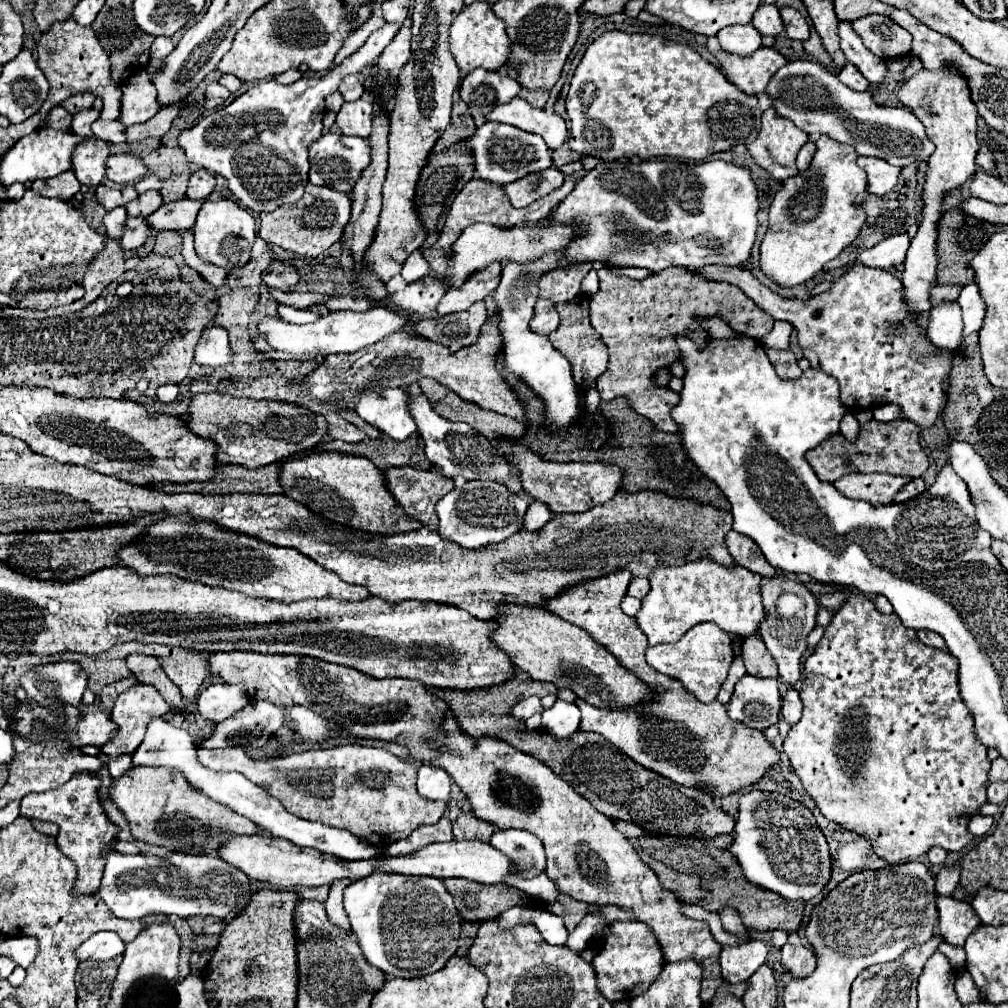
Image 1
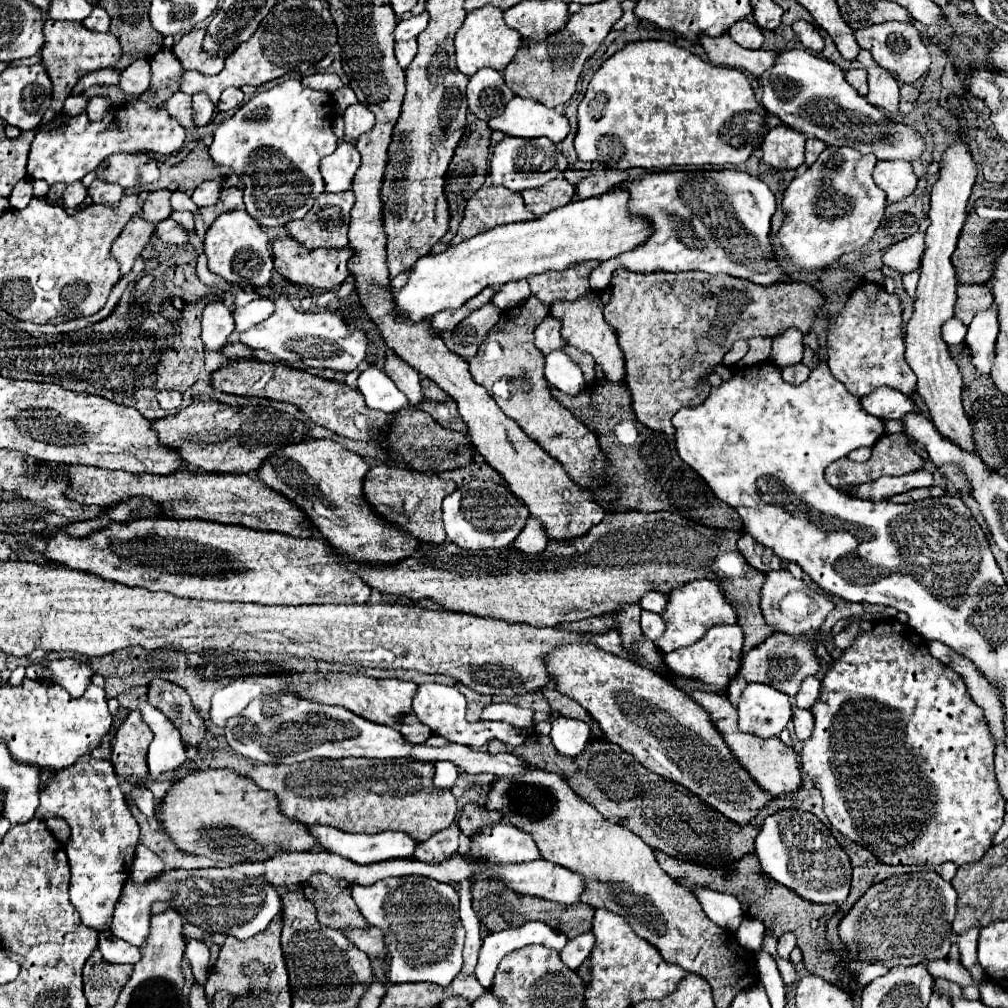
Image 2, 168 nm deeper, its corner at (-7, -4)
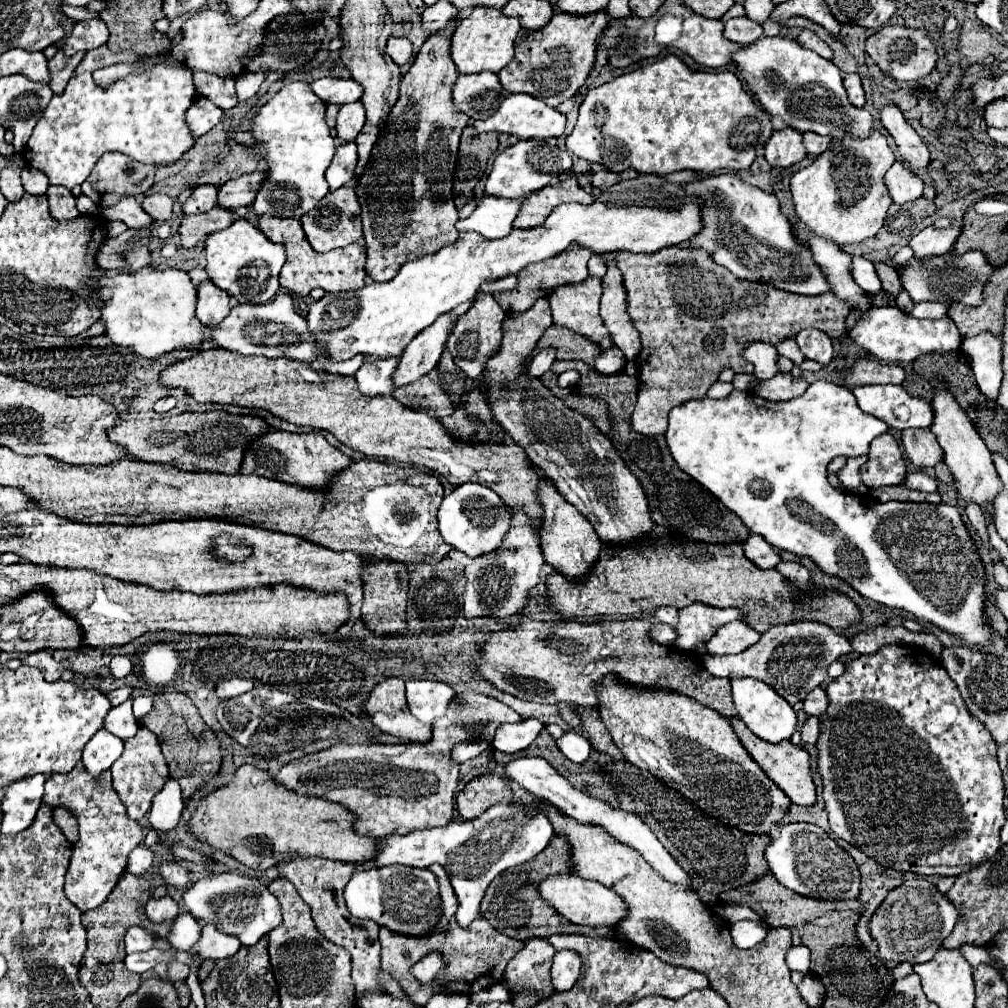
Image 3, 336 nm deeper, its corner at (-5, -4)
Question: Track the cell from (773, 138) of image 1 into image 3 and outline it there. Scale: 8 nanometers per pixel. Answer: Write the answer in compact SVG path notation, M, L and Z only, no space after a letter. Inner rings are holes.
M791 127L775 131L765 145L765 157L771 167L789 167L805 159L805 155L801 133Z

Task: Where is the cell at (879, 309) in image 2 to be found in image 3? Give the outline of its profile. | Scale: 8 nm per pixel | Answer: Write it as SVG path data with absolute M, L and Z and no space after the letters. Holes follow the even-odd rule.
M859 359L855 361L851 373L845 377L845 383L853 389L859 385L873 385L873 383L901 383L905 379L905 371L899 365L879 363L875 359Z

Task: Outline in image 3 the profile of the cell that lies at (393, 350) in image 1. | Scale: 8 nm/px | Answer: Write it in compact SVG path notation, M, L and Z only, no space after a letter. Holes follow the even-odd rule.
M545 297L537 299L533 307L523 313L507 313L501 349L485 367L491 381L489 405L493 417L509 437L527 451L527 457L555 489L593 523L603 543L627 545L649 535L655 527L641 483L623 463L611 439L603 435L589 417L565 407L539 379L529 379L521 367L523 359L531 355L551 323L551 309Z

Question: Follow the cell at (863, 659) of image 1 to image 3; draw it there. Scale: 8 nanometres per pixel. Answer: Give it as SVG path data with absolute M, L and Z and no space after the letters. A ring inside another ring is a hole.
M885 645L875 655L861 655L847 663L845 675L833 679L827 685L829 707L821 719L821 737L817 741L819 751L819 773L823 777L823 799L825 809L829 813L831 831L861 849L865 855L873 857L879 865L895 869L895 871L911 871L917 875L949 875L957 877L961 871L973 869L985 861L989 861L997 849L1001 847L999 829L1005 823L1003 813L1003 779L997 763L997 745L989 731L969 713L957 685L947 675L943 665L939 665L925 649L915 645Z

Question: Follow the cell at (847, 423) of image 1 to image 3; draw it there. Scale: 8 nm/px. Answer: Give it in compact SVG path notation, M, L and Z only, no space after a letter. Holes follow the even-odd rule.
M851 457L847 459L847 465L843 469L837 471L837 477L839 477L839 483L845 491L849 493L859 493L861 489L861 477L859 477L859 469L861 465L867 461L867 457Z

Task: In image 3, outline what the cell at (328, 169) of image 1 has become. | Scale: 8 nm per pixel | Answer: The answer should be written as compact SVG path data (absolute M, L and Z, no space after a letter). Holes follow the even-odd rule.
M345 143L337 147L335 157L325 173L325 179L329 183L329 189L335 191L355 179L355 167L357 167L357 145Z

